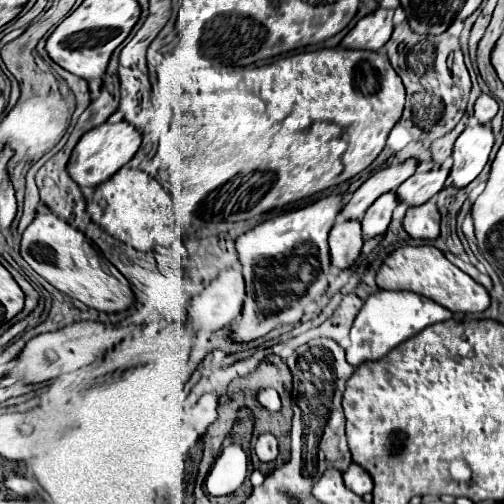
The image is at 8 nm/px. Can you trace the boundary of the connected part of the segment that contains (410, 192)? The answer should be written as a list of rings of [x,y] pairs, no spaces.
[[[434,169],[428,173],[412,175],[396,189],[396,197],[400,197],[400,203],[404,203],[406,207],[424,205],[444,187],[446,177],[448,177],[446,169]]]

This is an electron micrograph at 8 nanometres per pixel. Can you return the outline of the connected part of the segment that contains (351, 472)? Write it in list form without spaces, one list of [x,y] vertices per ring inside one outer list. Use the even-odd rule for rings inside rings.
[[[352,463],[348,471],[344,471],[344,485],[360,497],[366,493],[372,493],[372,477],[356,463]]]

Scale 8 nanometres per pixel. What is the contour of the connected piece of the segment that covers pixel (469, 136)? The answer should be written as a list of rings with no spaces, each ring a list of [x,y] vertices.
[[[470,125],[454,143],[452,151],[452,171],[450,171],[450,185],[456,189],[464,189],[472,183],[478,173],[484,169],[490,149],[494,145],[494,135],[488,125]]]

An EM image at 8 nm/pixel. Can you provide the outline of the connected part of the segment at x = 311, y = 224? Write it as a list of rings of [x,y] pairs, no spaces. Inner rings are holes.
[[[322,197],[312,205],[286,213],[276,219],[268,219],[248,233],[236,237],[236,253],[242,265],[246,283],[246,301],[242,315],[230,327],[230,339],[234,343],[252,343],[278,325],[298,323],[304,315],[304,301],[314,299],[326,291],[328,261],[328,231],[336,221],[342,197]]]

